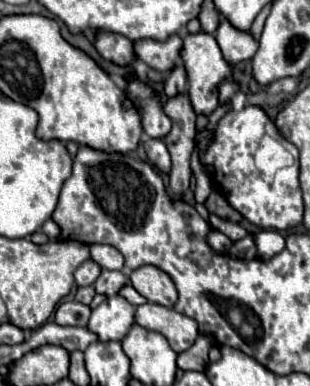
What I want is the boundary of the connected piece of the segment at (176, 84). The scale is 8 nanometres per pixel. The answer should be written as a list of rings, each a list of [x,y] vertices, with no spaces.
[[[174,68],[170,76],[164,82],[164,92],[168,98],[174,98],[176,94],[186,94],[188,84],[186,84],[186,70],[184,68]]]

